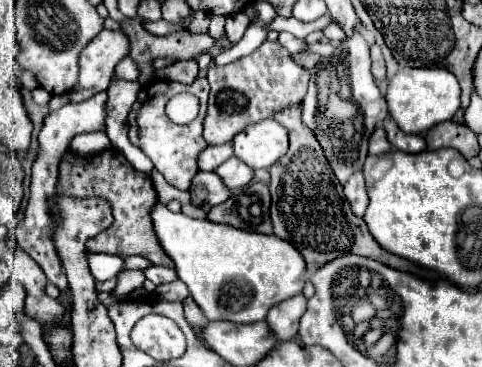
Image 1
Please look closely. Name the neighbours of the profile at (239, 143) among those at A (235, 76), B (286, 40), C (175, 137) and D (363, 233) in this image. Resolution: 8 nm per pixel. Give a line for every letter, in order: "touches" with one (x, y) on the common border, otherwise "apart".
A: touches (249, 125)
B: apart
C: apart
D: touches (287, 138)

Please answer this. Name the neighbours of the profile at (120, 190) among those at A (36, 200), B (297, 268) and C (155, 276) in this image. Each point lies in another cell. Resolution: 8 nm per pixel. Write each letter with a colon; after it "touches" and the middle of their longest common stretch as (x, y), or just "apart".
A: touches (59, 173)
B: touches (157, 237)
C: touches (162, 265)

